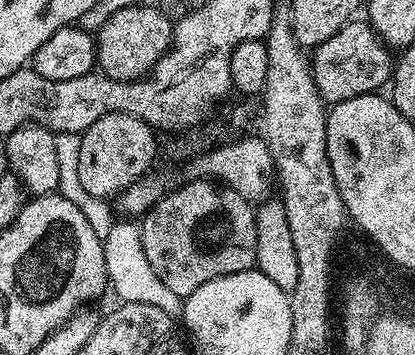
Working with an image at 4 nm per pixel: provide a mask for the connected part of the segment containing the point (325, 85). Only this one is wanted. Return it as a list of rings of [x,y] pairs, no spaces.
[[[357,22],[343,24],[331,37],[327,37],[327,41],[312,48],[313,80],[326,104],[342,103],[351,97],[376,92],[380,88],[377,86],[390,78],[390,68],[385,68],[387,48],[381,37],[374,33],[368,22]]]

